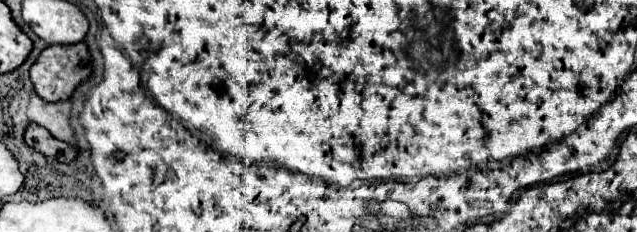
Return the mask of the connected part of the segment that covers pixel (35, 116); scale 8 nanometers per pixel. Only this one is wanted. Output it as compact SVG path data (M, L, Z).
M31 96L29 102L29 120L47 128L51 136L75 144L73 130L69 126L69 112L71 104L69 100L59 100L59 102L47 102L39 96Z

